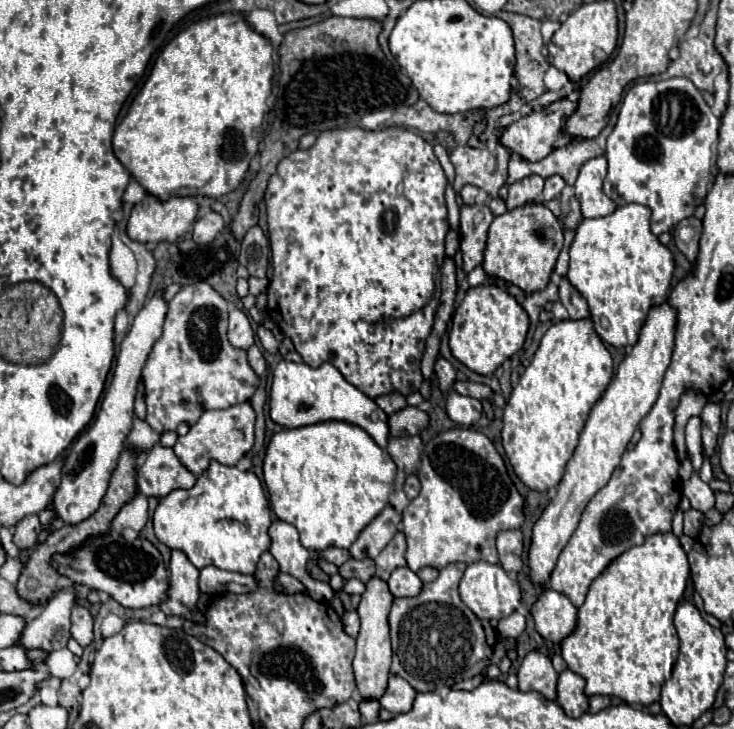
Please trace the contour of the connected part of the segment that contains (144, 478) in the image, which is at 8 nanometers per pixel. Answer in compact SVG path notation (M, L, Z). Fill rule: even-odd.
M156 444L138 468L138 490L144 496L166 498L174 488L192 488L196 476L176 458L172 448Z

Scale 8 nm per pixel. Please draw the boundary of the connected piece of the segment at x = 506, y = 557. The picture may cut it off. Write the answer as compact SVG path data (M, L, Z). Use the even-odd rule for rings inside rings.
M502 530L496 536L496 548L500 566L506 572L518 572L522 568L522 532L520 530Z

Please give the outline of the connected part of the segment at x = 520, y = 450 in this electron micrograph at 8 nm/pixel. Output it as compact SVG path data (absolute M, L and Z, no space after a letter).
M564 320L554 324L542 338L530 366L522 374L520 382L514 386L506 408L504 408L504 426L502 426L502 446L504 452L512 464L514 474L534 492L548 492L554 488L564 474L564 466L570 460L578 436L584 428L584 422L588 418L590 408L596 404L596 400L604 394L606 386L610 384L614 374L610 352L604 348L602 340L592 328L592 320Z

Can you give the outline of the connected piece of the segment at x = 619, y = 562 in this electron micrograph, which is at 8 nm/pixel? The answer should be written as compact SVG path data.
M652 534L640 546L632 546L606 566L590 584L586 602L578 610L578 628L562 642L562 658L568 668L586 678L586 696L618 696L626 704L650 706L658 702L664 680L670 678L678 656L678 634L674 626L676 606L690 578L688 556L680 540L672 534Z

